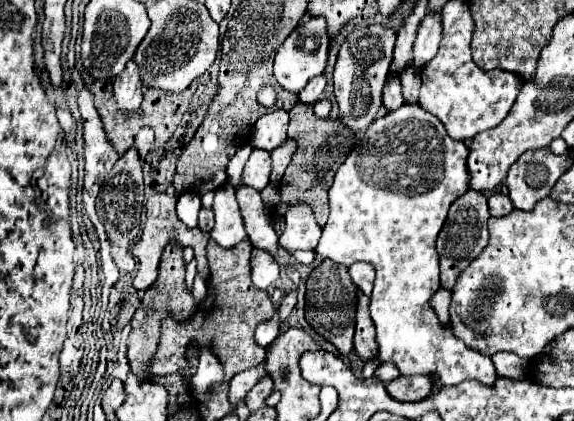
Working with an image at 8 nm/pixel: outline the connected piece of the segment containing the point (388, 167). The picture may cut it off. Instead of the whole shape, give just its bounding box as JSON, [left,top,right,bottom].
[315,105,497,385]

